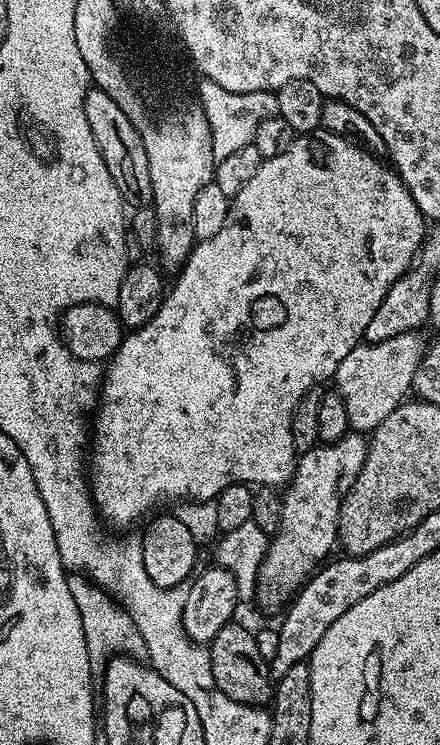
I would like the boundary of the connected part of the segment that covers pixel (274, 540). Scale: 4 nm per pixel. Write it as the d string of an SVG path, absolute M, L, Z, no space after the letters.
M352 430L335 444L317 443L297 459L292 479L282 492L282 522L276 535L269 539L268 553L258 570L257 601L261 600L268 608L283 605L300 591L301 584L316 570L318 562L333 555L332 547L335 549L338 544L336 531L344 493L354 486L354 478L358 478L367 453L368 440Z

